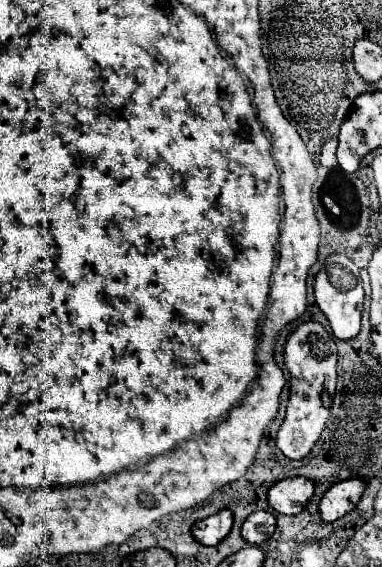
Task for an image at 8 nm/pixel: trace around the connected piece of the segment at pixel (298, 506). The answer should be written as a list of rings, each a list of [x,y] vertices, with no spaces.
[[[287,477],[267,491],[267,501],[277,513],[297,515],[305,509],[313,491],[315,485],[307,477]]]

